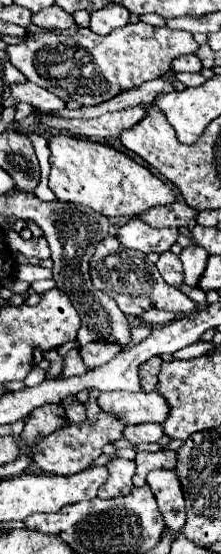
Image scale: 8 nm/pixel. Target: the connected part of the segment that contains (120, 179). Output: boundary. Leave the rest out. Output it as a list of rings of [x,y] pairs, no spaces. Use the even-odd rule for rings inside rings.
[[[55,135],[49,141],[49,151],[49,187],[59,201],[85,205],[113,219],[133,219],[153,207],[175,203],[175,193],[165,181],[113,147],[75,139],[69,135]]]

